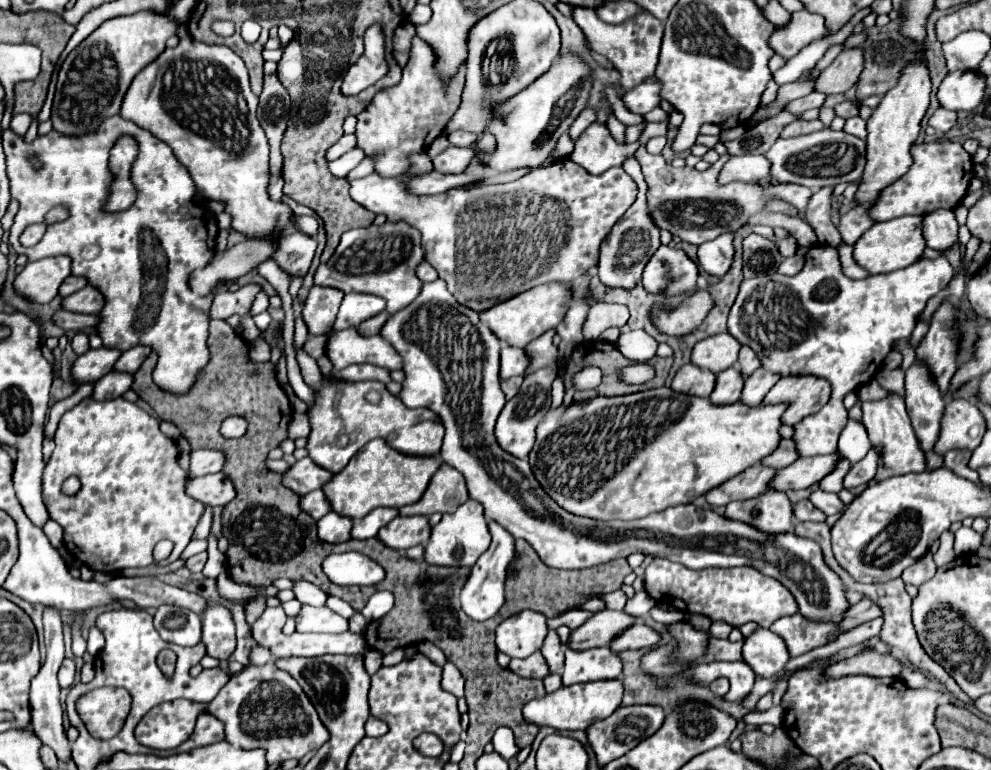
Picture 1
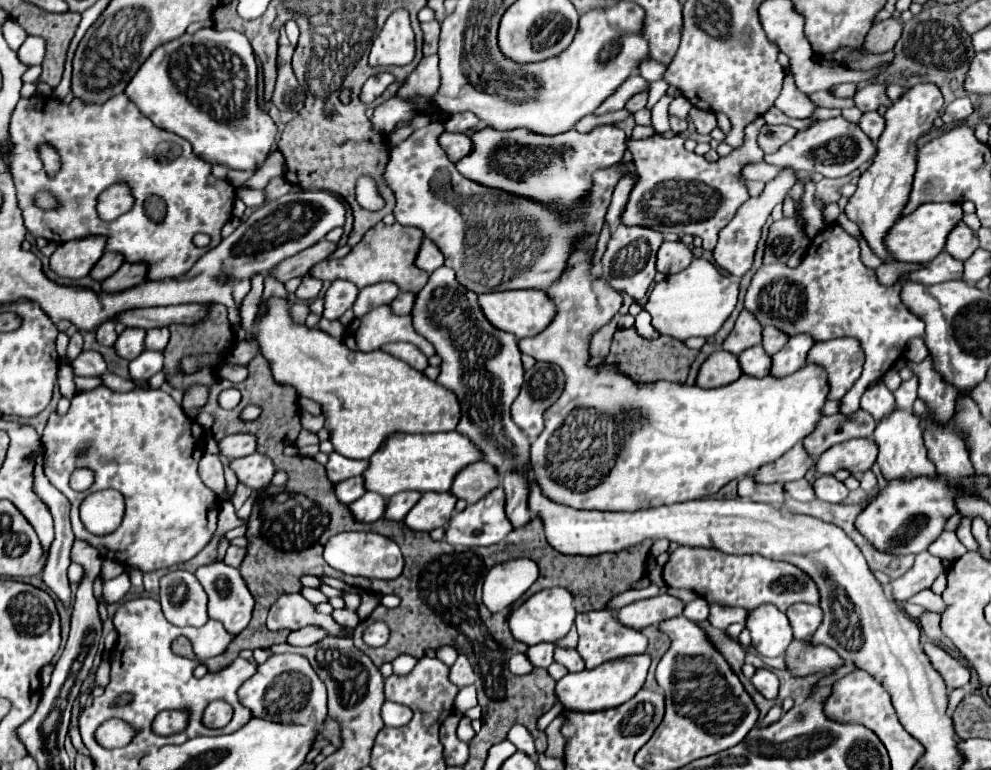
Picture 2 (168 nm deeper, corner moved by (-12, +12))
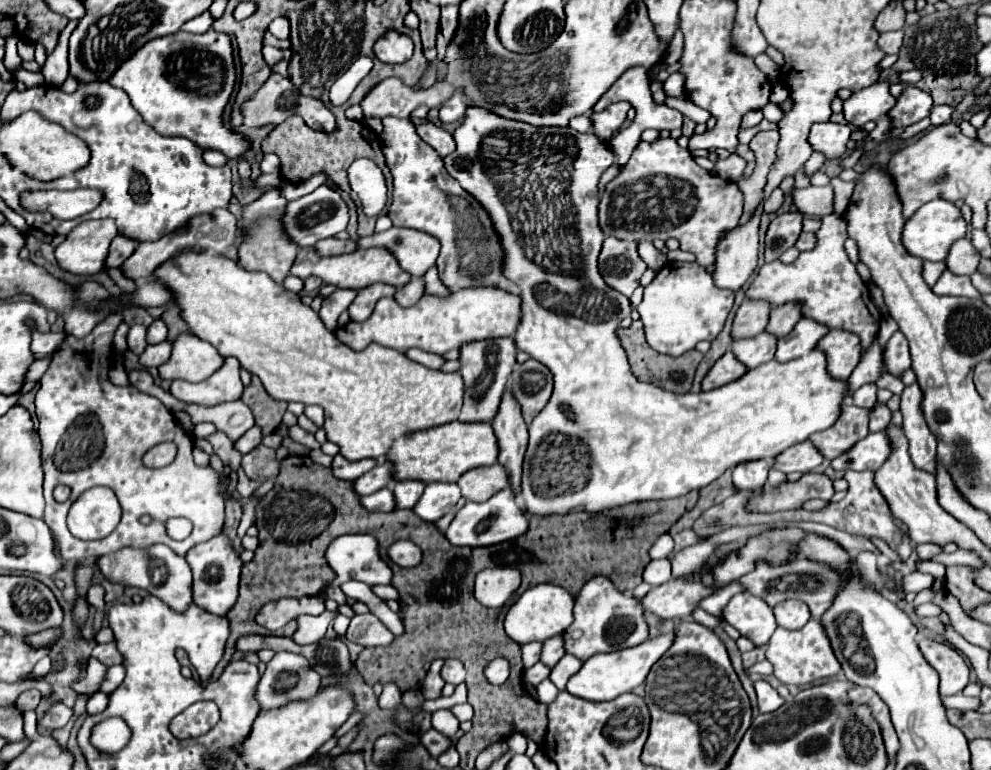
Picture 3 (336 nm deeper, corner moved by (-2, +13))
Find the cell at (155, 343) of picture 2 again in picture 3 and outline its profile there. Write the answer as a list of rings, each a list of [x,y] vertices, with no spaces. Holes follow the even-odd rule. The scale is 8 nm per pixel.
[[[156,319],[150,327],[148,327],[148,333],[146,333],[146,343],[162,343],[164,339],[166,339],[166,325],[160,321],[160,319]]]

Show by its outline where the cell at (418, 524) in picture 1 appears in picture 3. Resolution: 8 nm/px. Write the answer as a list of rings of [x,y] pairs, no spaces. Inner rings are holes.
[[[428,483],[420,501],[414,505],[414,513],[428,523],[438,521],[450,511],[460,499],[460,489],[456,483]]]

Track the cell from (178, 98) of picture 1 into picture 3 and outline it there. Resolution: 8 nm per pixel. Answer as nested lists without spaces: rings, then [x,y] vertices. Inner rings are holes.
[[[208,29],[202,35],[178,31],[178,35],[168,35],[166,39],[154,39],[140,47],[122,67],[118,67],[116,75],[110,77],[110,85],[120,87],[128,93],[134,109],[142,115],[142,119],[160,135],[180,135],[194,141],[200,149],[216,149],[222,151],[228,159],[240,159],[246,151],[252,149],[252,141],[230,127],[224,127],[224,109],[230,99],[230,93],[236,83],[236,65],[232,55],[232,43],[226,33],[218,33]]]

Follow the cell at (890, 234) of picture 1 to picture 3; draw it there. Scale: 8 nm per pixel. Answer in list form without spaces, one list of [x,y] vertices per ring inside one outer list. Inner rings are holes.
[[[936,199],[930,201],[926,205],[922,205],[904,225],[902,231],[902,245],[906,247],[906,251],[910,251],[910,255],[920,257],[924,261],[944,261],[948,255],[950,245],[966,235],[966,221],[962,219],[960,209],[944,199]]]

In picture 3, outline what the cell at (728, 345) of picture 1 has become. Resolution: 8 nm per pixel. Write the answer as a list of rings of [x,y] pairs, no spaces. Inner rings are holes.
[[[744,299],[732,321],[732,341],[760,335],[768,323],[768,313],[770,313],[768,303]]]

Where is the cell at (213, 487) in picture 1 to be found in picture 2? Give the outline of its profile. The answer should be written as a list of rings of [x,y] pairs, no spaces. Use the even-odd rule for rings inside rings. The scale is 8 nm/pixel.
[[[258,452],[232,460],[230,468],[236,472],[238,480],[244,482],[246,486],[250,486],[252,490],[266,486],[272,480],[274,472],[276,472],[274,462],[268,456],[258,454]]]

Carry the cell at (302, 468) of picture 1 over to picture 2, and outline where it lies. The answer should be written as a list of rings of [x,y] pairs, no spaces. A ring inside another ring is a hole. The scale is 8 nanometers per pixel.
[[[332,452],[330,460],[326,464],[328,478],[334,484],[338,484],[338,482],[342,482],[346,478],[352,478],[352,476],[360,476],[366,468],[368,468],[368,460],[350,460],[350,458],[344,458],[338,452]]]

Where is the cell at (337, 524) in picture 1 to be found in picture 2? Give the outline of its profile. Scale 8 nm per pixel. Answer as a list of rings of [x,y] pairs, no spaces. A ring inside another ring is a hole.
[[[366,492],[364,498],[352,502],[350,508],[352,508],[352,514],[356,516],[356,520],[360,520],[360,522],[376,522],[384,514],[386,498],[376,494],[376,492]]]

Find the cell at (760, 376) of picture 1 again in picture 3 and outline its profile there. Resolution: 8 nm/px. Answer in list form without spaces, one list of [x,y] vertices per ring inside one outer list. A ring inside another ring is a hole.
[[[800,319],[794,325],[794,331],[786,335],[784,339],[778,339],[778,349],[776,349],[776,361],[786,363],[792,359],[798,359],[812,351],[816,343],[828,333],[828,329],[812,319]]]

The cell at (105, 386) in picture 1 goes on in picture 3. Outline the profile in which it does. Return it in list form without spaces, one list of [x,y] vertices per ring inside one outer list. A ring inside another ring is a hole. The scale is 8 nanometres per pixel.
[[[162,341],[158,345],[148,345],[144,349],[144,353],[140,355],[140,365],[144,369],[158,367],[158,365],[162,365],[170,357],[170,351],[172,351],[172,343],[168,343],[168,341]]]

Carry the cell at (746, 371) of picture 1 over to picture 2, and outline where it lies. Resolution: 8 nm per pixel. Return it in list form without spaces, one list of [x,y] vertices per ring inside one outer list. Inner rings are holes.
[[[766,326],[764,328],[764,338],[762,338],[762,346],[764,350],[774,356],[778,350],[782,350],[782,346],[788,342],[788,334],[780,332],[776,326]]]

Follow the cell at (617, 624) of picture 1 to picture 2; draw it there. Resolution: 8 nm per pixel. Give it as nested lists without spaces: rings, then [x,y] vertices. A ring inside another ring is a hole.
[[[658,594],[654,598],[646,598],[620,608],[618,616],[622,624],[628,624],[630,628],[646,628],[650,624],[660,624],[664,620],[680,616],[684,608],[686,602],[682,602],[680,598],[670,594]]]

